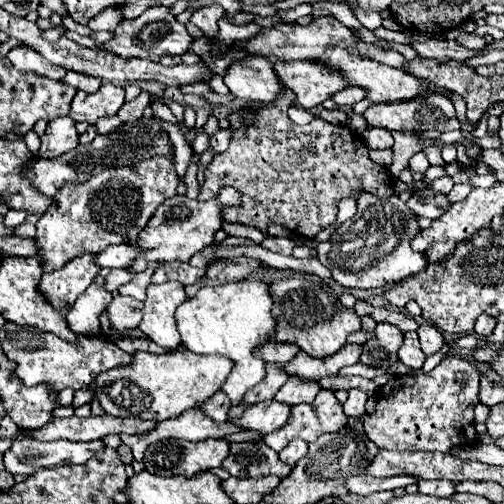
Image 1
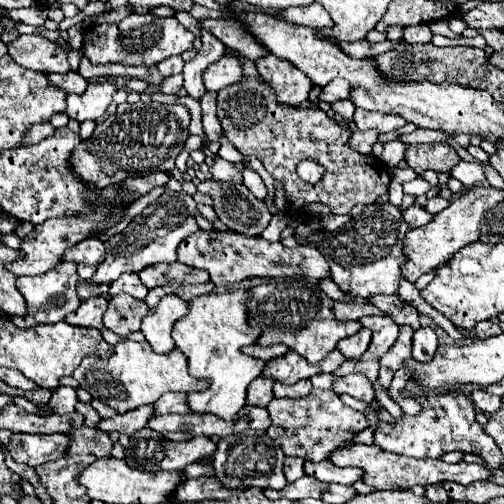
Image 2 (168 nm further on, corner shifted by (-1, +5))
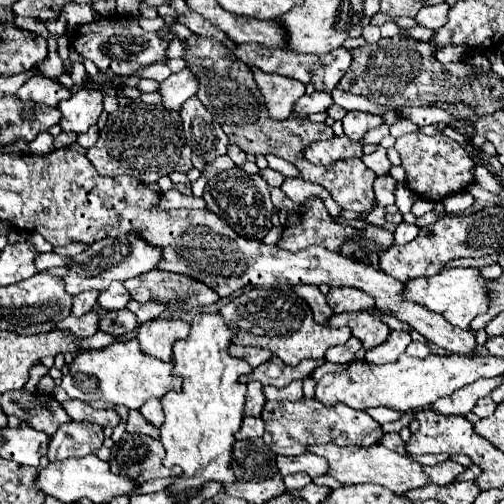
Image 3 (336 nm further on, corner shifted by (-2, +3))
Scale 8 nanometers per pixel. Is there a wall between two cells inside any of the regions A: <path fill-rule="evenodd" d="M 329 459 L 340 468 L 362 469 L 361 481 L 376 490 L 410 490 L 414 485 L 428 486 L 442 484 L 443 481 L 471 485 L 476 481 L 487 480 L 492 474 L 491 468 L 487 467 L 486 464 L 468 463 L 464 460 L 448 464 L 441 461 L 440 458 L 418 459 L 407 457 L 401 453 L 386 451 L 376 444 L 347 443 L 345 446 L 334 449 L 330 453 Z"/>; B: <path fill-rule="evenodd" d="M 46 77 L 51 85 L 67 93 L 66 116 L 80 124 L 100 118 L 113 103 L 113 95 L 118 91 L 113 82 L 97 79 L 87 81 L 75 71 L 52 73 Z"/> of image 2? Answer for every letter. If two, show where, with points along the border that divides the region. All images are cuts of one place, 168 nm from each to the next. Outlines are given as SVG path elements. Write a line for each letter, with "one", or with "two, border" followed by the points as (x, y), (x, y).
A: one
B: two, border (89, 81), (80, 94), (67, 94)

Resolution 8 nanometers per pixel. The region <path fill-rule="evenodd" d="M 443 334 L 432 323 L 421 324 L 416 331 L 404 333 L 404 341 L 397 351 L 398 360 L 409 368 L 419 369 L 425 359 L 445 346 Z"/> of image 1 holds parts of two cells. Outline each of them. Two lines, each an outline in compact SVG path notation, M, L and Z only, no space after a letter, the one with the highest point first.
M432 323L421 324L416 334L419 337L422 353L425 353L427 357L439 352L446 344L443 334Z
M416 331L404 333L404 341L397 351L398 360L406 364L409 368L419 369L423 366L427 355L422 353Z

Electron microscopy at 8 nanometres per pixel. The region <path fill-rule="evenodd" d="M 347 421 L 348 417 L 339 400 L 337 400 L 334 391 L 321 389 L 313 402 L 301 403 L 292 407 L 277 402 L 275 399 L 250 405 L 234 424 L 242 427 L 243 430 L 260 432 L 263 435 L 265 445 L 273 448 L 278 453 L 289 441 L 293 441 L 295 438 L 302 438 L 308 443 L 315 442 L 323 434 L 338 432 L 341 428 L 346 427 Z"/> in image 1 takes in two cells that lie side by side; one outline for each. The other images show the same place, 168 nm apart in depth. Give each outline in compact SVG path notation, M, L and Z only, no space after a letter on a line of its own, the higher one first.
M321 389L313 402L290 407L290 417L285 426L263 435L263 441L278 453L295 438L315 442L323 434L346 427L347 421L348 417L334 391Z
M272 399L250 405L234 424L243 430L256 430L265 435L285 426L289 417L290 407Z

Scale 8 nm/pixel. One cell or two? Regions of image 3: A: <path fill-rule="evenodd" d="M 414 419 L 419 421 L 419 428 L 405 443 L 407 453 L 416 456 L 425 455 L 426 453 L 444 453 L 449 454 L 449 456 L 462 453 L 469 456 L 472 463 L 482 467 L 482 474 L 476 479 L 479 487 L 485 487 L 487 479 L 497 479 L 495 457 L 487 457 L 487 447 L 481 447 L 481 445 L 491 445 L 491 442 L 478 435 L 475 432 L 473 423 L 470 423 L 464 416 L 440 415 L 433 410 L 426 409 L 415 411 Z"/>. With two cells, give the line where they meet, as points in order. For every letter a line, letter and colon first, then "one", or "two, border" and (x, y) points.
A: one

